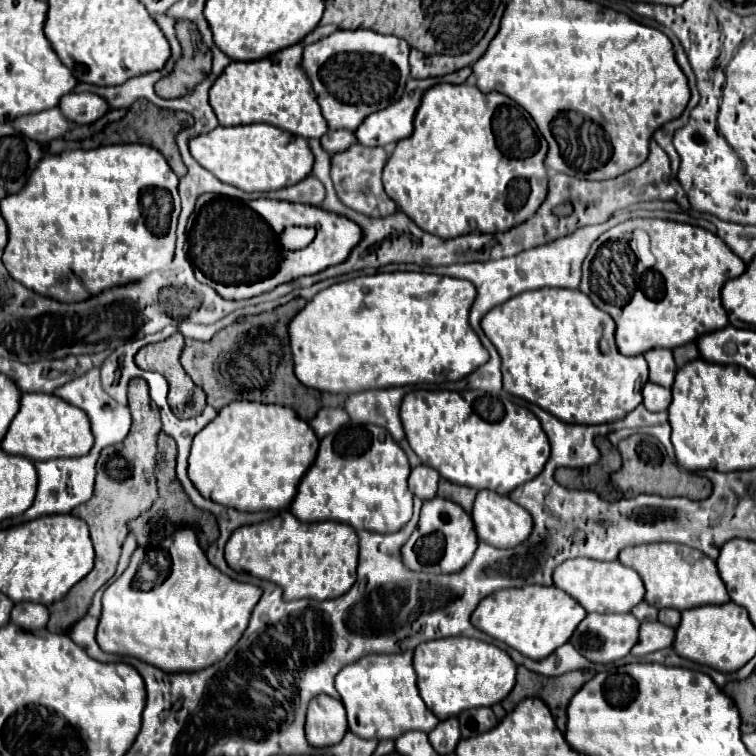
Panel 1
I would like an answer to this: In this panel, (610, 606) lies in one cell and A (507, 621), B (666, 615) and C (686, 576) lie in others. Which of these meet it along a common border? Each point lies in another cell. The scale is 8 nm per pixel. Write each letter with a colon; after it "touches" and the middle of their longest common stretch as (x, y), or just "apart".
A: touches (571, 596)
B: apart
C: touches (637, 574)

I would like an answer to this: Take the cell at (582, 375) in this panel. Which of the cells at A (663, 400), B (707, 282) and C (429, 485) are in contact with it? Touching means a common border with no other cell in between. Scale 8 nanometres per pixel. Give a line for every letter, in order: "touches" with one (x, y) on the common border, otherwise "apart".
A: touches (641, 392)
B: touches (613, 322)
C: apart

